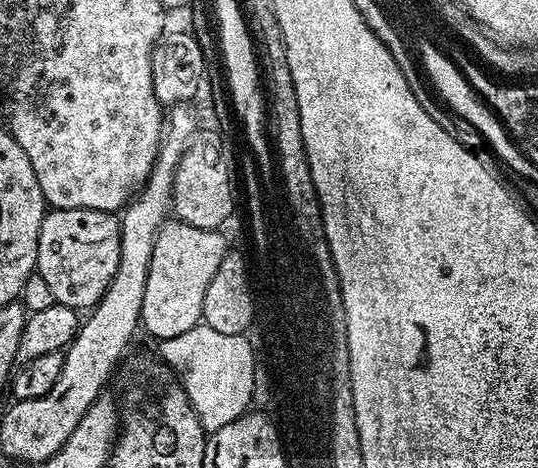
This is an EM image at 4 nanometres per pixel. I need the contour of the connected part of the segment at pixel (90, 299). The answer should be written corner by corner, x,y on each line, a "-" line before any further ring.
51,209
44,214
37,237
35,270
45,277
56,303
90,309
109,289
121,261
120,216
93,209

